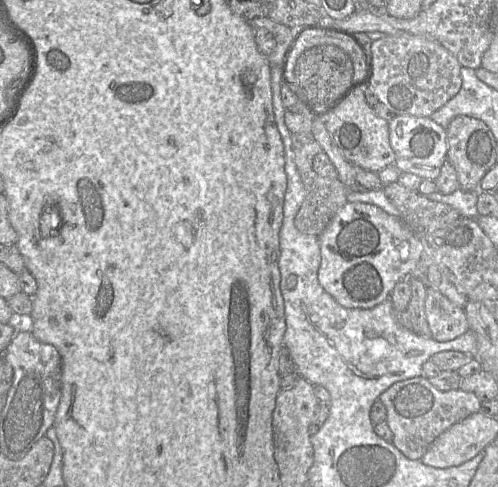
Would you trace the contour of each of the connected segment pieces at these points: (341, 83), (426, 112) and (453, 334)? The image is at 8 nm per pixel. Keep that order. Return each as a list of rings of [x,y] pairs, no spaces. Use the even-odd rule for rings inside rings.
[[[321,45],[304,51],[294,66],[294,75],[298,83],[298,97],[301,97],[311,109],[317,112],[330,106],[338,96],[355,83],[353,63],[350,56],[335,45]]]
[[[386,35],[371,44],[373,88],[379,103],[396,116],[430,117],[443,107],[462,86],[461,65],[457,58],[435,40],[422,35]]]
[[[430,286],[426,289],[424,309],[431,338],[436,341],[453,340],[469,329],[464,308]]]

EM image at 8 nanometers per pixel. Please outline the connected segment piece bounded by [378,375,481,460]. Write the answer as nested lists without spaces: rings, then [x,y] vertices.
[[[423,375],[392,384],[378,398],[386,407],[388,427],[393,433],[392,444],[408,459],[420,460],[433,441],[455,423],[480,412],[481,402],[472,392],[460,388],[441,391]]]

